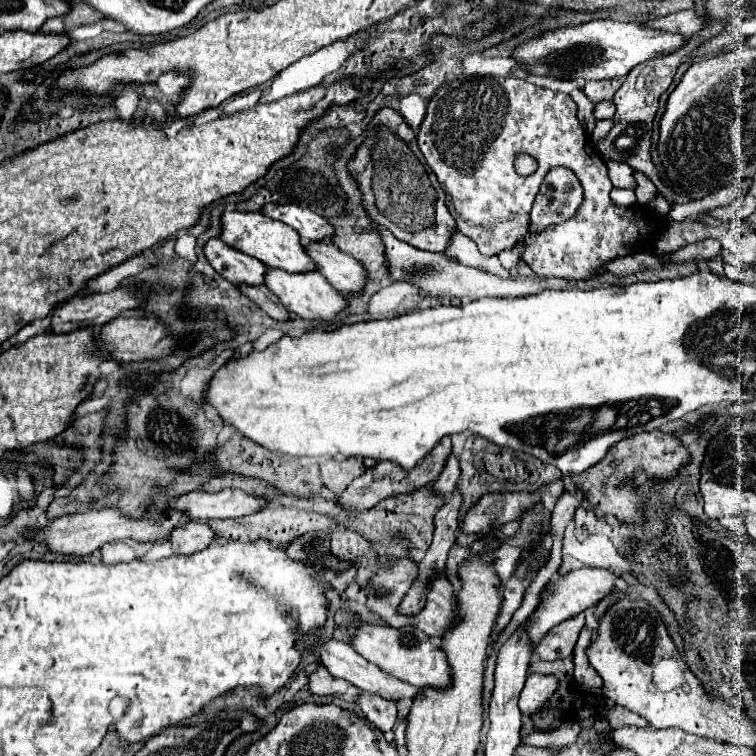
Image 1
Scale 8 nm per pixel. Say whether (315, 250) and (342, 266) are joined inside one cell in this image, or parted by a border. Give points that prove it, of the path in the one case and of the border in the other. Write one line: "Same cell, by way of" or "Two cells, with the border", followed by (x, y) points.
Same cell, by way of (334, 265)

